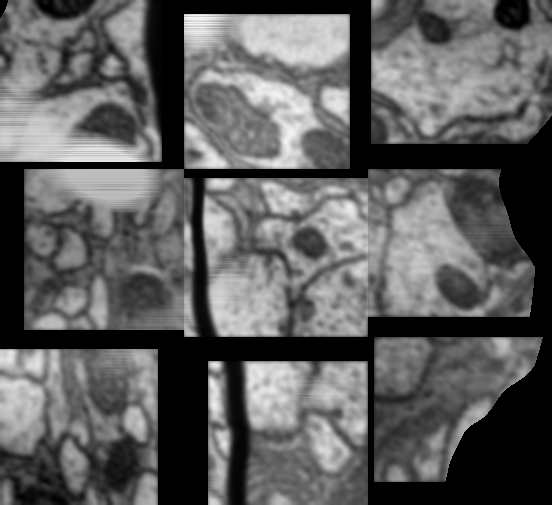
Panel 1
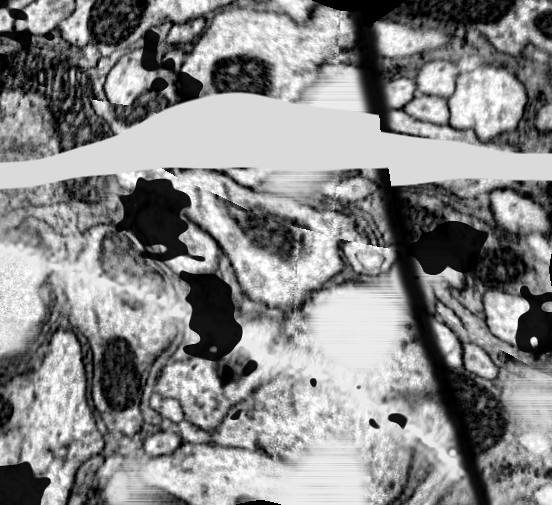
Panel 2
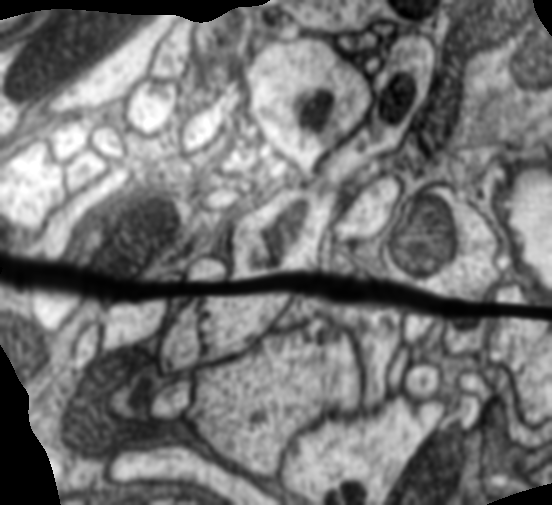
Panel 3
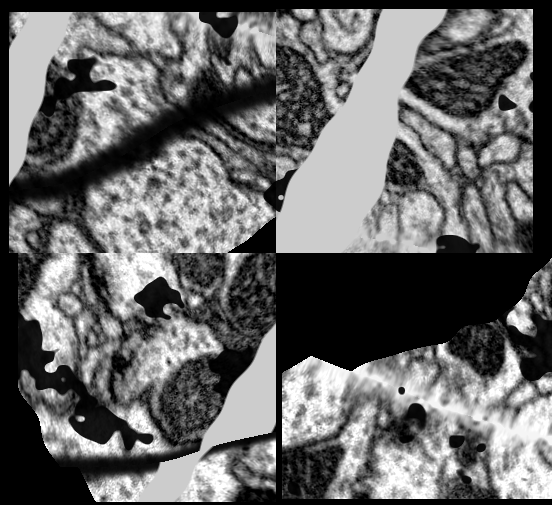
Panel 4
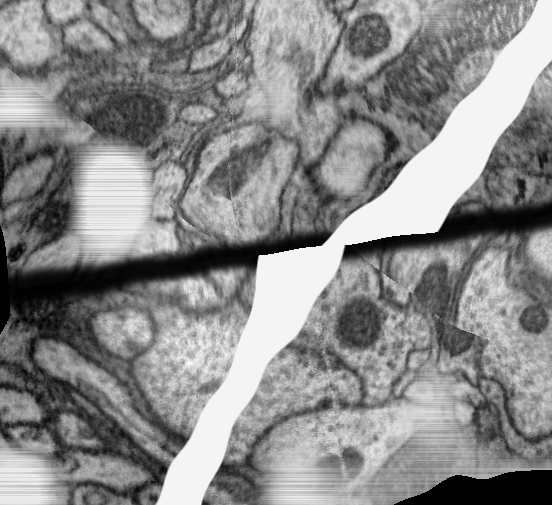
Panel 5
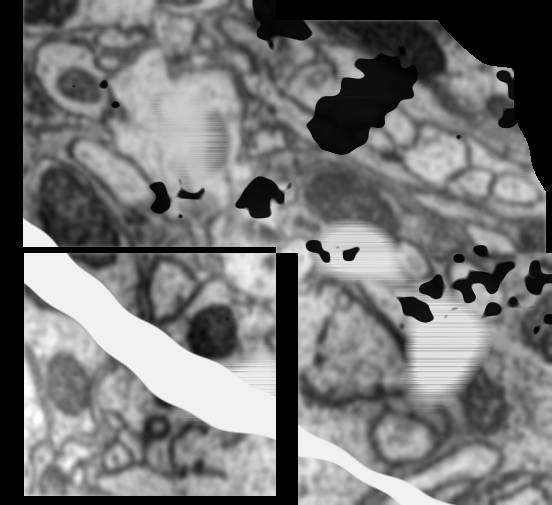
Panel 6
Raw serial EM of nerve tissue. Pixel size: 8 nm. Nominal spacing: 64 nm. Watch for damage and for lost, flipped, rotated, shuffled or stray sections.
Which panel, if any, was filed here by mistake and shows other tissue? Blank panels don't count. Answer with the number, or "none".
4

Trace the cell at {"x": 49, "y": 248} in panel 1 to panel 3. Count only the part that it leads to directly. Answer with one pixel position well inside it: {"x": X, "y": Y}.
{"x": 175, "y": 51}

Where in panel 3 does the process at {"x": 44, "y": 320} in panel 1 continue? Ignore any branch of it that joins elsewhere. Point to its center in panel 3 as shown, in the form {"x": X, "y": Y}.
{"x": 69, "y": 138}

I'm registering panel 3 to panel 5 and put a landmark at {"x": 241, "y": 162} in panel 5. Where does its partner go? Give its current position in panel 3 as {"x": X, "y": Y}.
{"x": 273, "y": 237}

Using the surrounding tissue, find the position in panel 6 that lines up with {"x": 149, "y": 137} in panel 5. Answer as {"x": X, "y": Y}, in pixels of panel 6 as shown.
{"x": 315, "y": 211}

